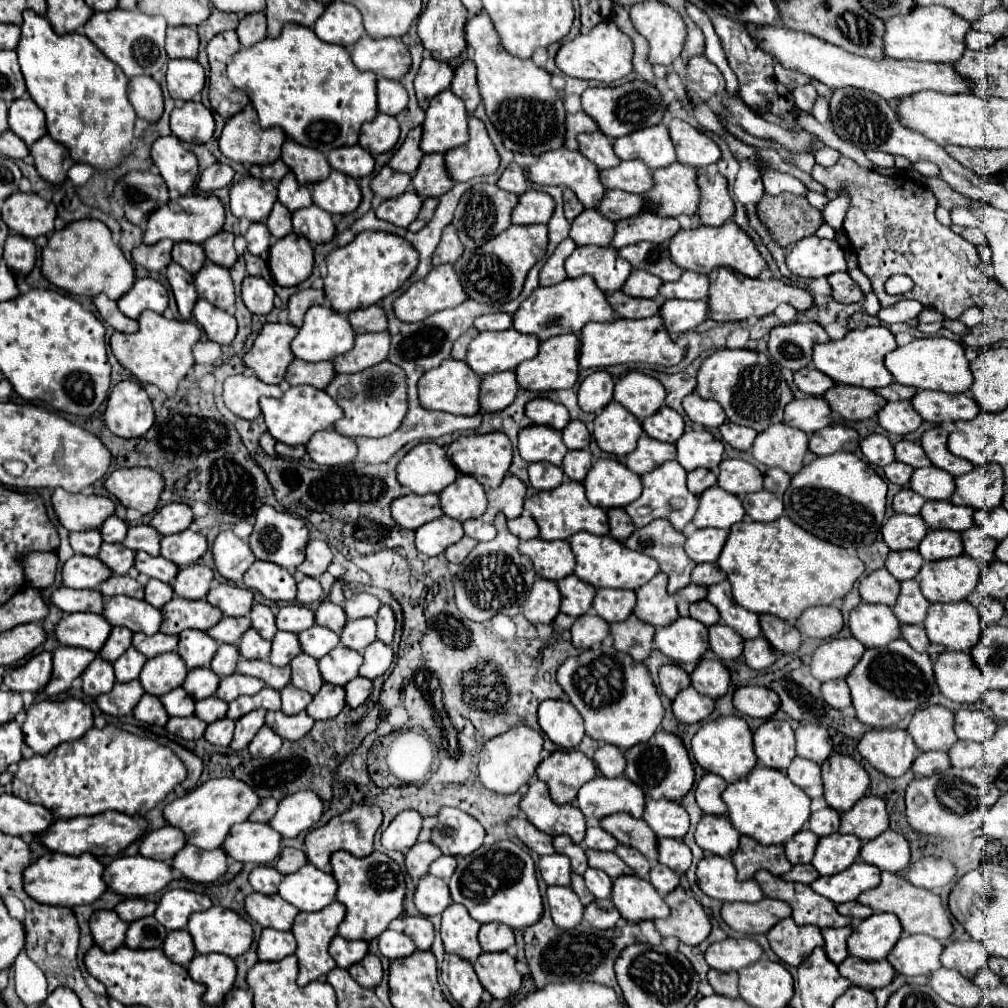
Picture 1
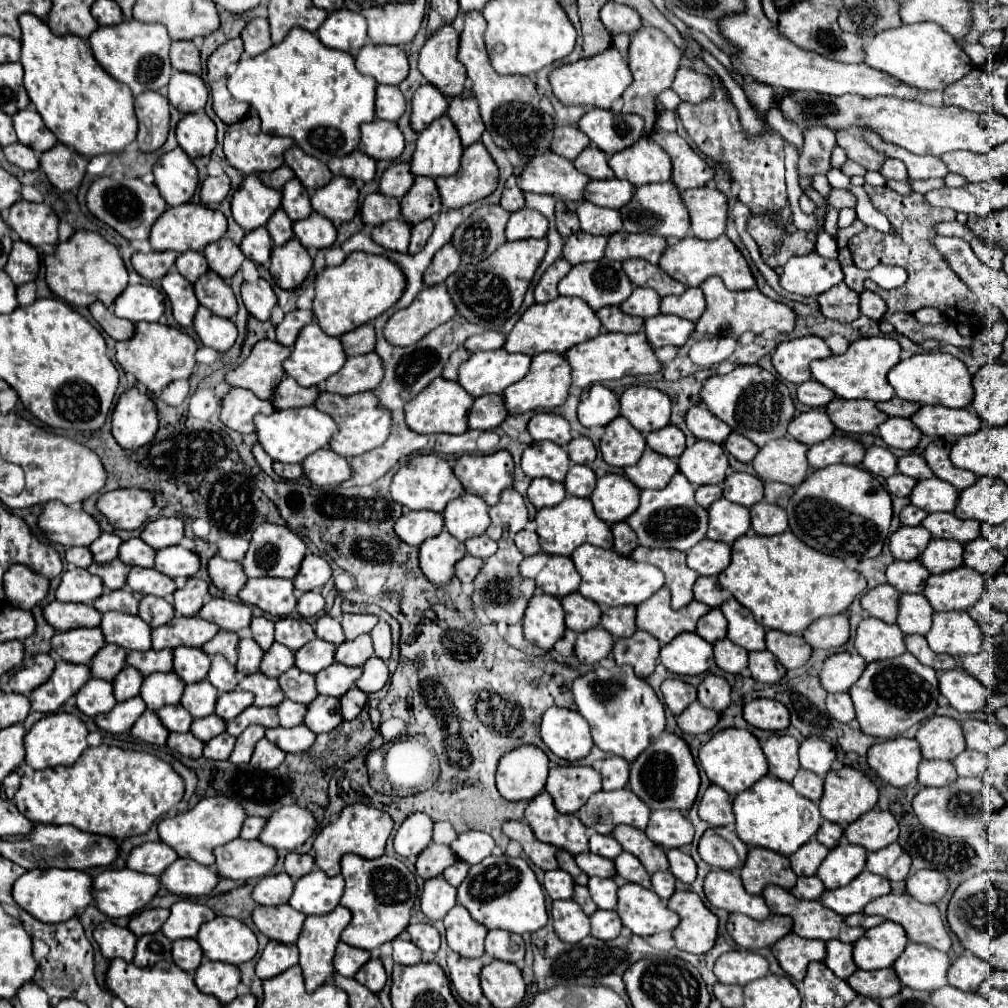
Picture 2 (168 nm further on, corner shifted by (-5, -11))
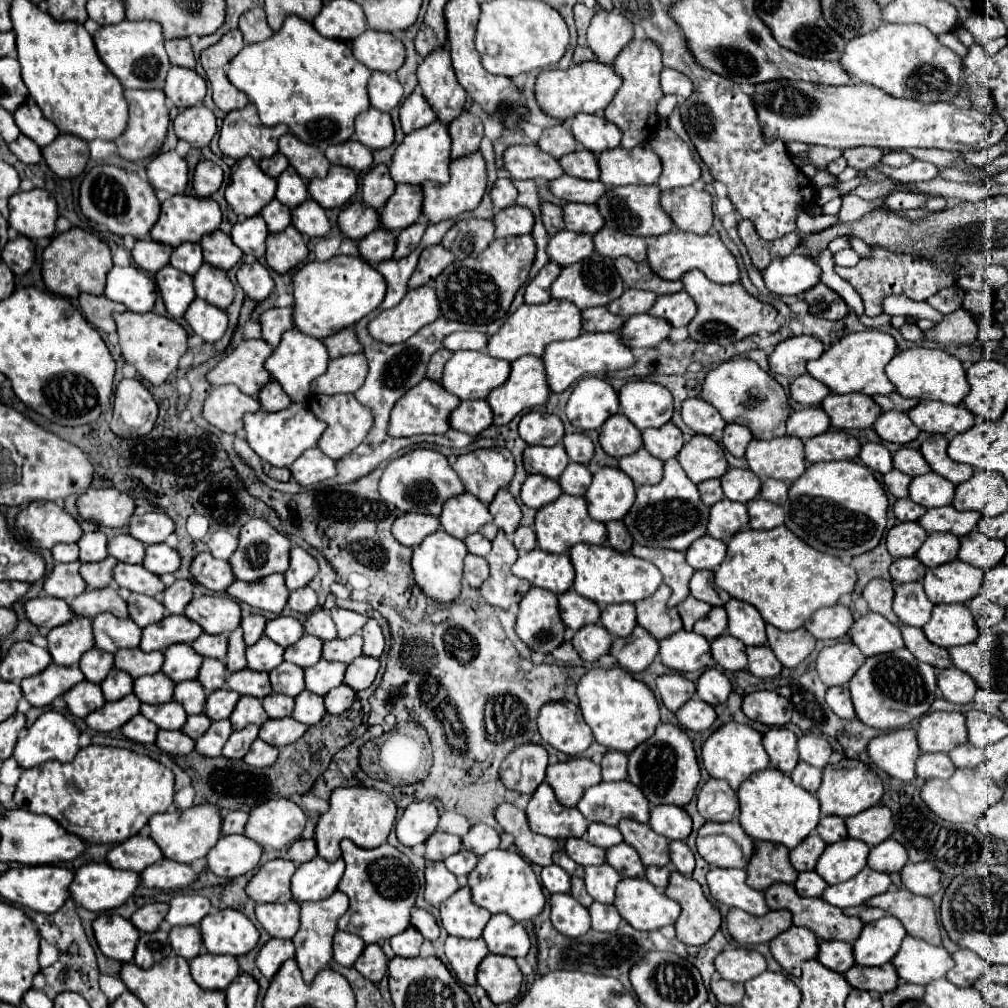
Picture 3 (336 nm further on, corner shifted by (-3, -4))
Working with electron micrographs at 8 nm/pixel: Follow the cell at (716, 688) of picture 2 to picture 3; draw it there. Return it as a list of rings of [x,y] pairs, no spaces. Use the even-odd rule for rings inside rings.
[[[707,669],[697,681],[697,695],[709,703],[719,705],[725,703],[731,693],[731,681],[719,669]]]

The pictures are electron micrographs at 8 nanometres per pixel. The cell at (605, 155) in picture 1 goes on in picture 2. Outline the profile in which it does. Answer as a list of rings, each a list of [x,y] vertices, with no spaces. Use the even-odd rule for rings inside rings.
[[[587,146],[587,148],[575,158],[573,166],[575,166],[581,174],[589,176],[591,180],[609,180],[609,178],[615,176],[615,174],[607,168],[607,154],[599,152],[599,148],[595,148],[595,146]]]

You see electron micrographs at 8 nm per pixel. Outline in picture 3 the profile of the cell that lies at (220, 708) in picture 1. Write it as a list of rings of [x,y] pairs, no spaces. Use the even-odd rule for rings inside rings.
[[[205,713],[199,715],[189,715],[185,725],[183,725],[183,733],[187,733],[191,739],[199,739],[211,725],[211,719],[205,717]]]

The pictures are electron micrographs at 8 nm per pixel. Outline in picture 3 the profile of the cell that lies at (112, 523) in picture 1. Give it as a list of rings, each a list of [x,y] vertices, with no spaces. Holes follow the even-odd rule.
[[[93,531],[93,533],[85,533],[79,541],[77,541],[81,555],[79,561],[103,561],[109,553],[107,553],[107,535],[103,531]]]

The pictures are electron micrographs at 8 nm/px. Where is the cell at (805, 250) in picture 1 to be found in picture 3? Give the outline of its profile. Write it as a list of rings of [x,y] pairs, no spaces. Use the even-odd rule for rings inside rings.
[[[791,253],[763,271],[763,279],[769,291],[777,295],[801,295],[821,281],[821,267],[813,257]]]

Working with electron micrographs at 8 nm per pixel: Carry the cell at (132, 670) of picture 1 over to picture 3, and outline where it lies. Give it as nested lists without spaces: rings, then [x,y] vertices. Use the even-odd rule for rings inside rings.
[[[111,669],[105,681],[101,683],[101,689],[107,701],[117,701],[133,693],[133,679],[129,679],[127,673],[121,673],[121,669]]]

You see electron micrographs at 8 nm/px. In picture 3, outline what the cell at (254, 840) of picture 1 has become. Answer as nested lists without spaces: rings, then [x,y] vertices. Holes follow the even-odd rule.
[[[223,835],[207,853],[209,869],[219,877],[239,877],[259,865],[263,847],[245,835]]]

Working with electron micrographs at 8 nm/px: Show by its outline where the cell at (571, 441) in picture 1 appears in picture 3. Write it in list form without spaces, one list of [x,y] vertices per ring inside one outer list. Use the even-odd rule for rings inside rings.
[[[571,433],[563,437],[563,445],[567,449],[567,455],[575,463],[587,465],[593,459],[593,443],[587,435],[583,433]]]

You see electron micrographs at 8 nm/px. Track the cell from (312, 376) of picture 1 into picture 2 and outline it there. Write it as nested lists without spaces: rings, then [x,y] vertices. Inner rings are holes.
[[[287,376],[277,384],[277,388],[269,400],[275,406],[275,410],[285,410],[285,408],[311,406],[317,396],[319,396],[317,388],[299,388],[299,384],[295,384],[295,380],[291,380]]]

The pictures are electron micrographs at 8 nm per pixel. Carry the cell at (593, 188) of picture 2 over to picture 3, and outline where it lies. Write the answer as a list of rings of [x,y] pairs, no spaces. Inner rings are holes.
[[[561,175],[557,181],[549,183],[551,193],[575,203],[597,203],[601,193],[607,193],[607,187],[601,181],[581,181],[577,177]]]

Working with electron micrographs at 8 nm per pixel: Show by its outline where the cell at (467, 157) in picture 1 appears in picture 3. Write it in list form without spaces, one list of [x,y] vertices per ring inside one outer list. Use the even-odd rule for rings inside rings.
[[[481,151],[471,153],[469,157],[453,159],[451,161],[451,179],[445,185],[433,185],[433,181],[425,181],[423,185],[423,213],[427,215],[429,223],[439,223],[443,219],[453,219],[463,211],[471,211],[479,205],[481,197],[487,189],[487,167]]]

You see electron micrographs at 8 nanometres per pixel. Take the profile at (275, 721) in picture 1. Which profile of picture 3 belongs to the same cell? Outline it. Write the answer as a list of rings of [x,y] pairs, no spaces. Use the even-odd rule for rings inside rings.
[[[283,717],[283,719],[269,719],[267,723],[261,725],[259,737],[275,747],[283,747],[289,743],[295,743],[299,737],[305,735],[309,727],[295,721],[293,717]]]

